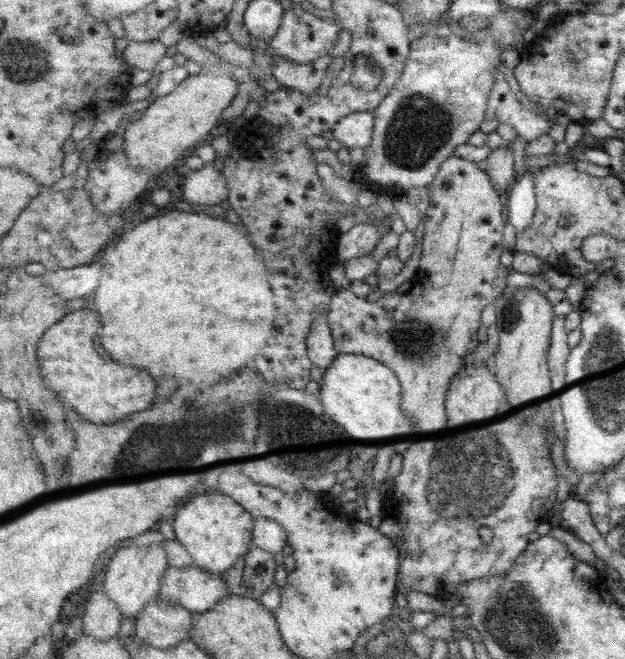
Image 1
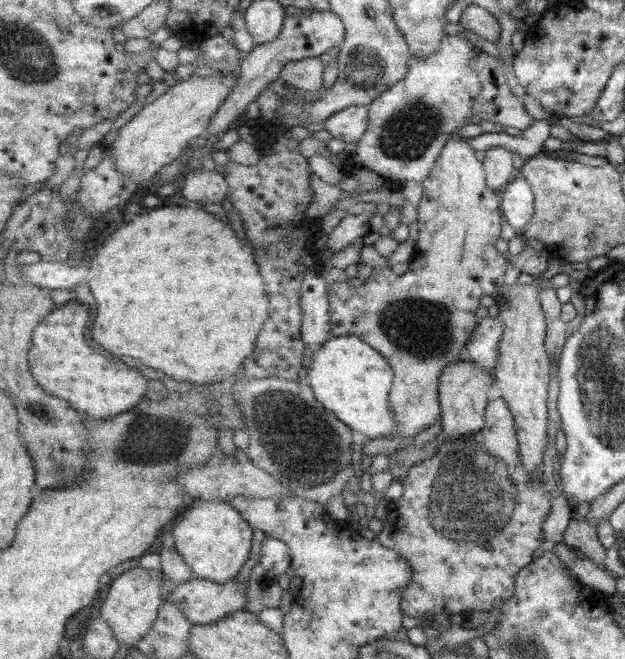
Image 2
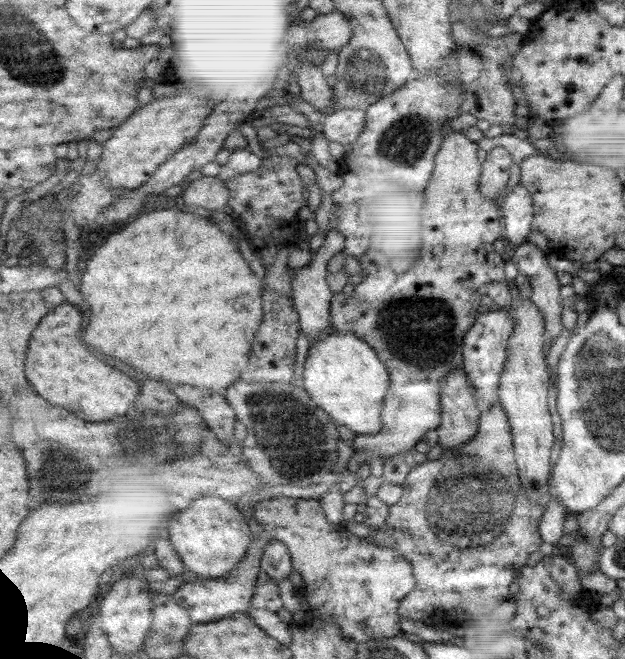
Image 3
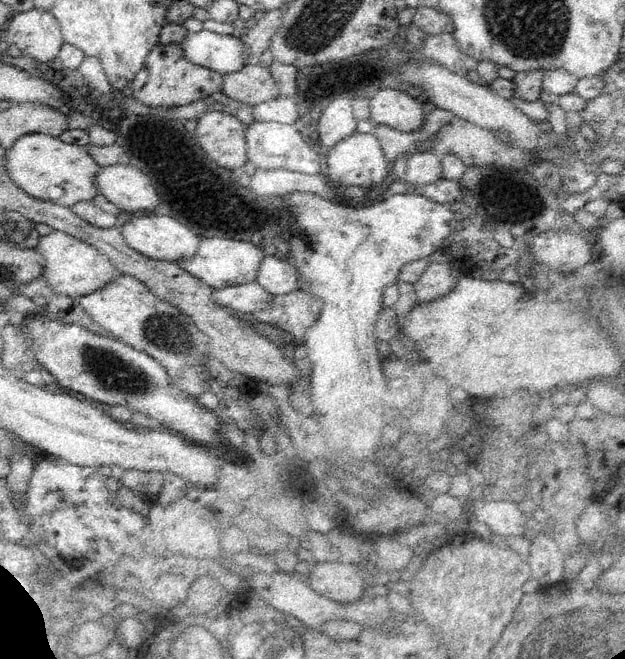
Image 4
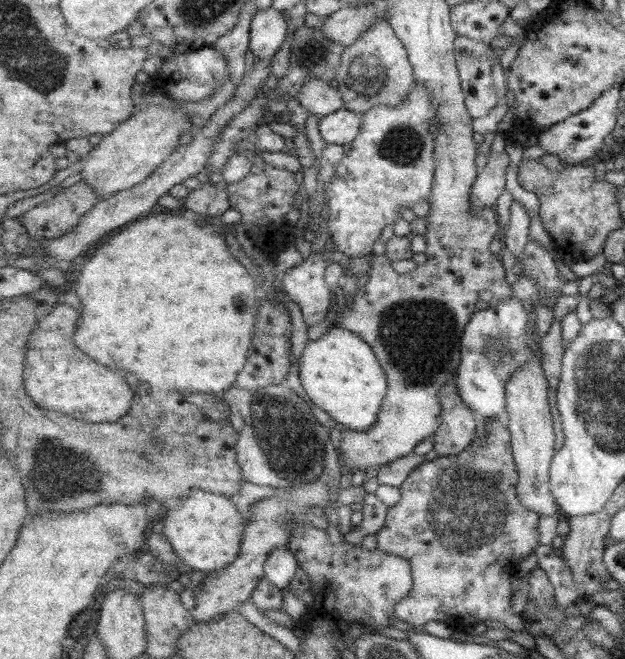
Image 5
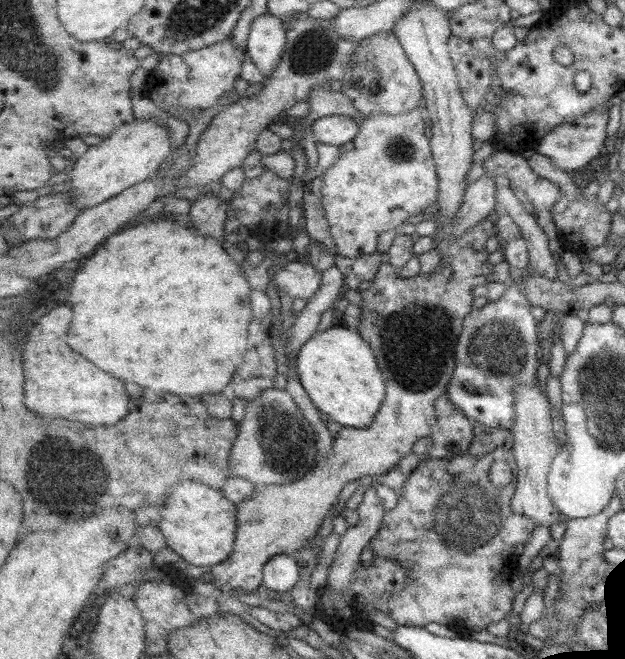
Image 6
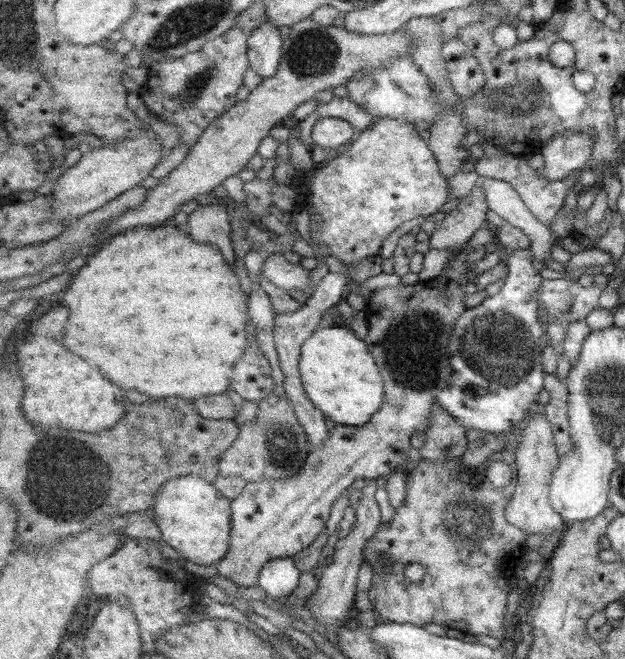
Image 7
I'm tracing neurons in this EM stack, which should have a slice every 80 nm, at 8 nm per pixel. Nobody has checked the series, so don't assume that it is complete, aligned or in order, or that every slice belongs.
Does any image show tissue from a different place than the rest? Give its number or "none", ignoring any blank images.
4

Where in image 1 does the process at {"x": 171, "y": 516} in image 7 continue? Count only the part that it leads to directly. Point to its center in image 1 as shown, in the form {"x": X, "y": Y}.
{"x": 217, "y": 529}

